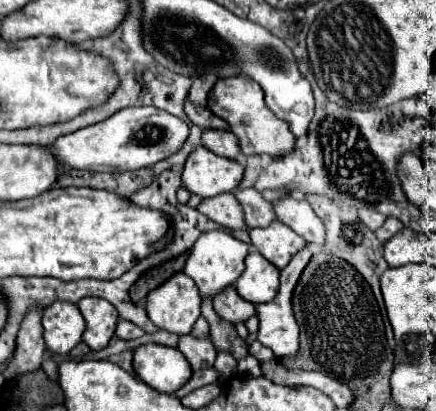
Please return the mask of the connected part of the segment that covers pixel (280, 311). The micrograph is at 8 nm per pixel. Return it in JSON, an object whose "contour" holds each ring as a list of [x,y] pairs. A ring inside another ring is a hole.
{"contour":[[[309,246],[305,250],[301,250],[297,256],[293,256],[293,260],[281,270],[281,288],[279,288],[279,294],[269,302],[269,304],[261,304],[261,306],[255,306],[255,314],[259,318],[259,332],[257,332],[257,340],[271,348],[273,354],[277,358],[283,358],[283,356],[291,356],[297,352],[299,348],[299,326],[297,326],[297,320],[293,318],[293,304],[291,304],[291,296],[293,296],[293,290],[295,290],[295,284],[303,272],[303,268],[307,266],[311,258],[311,250]]]}

